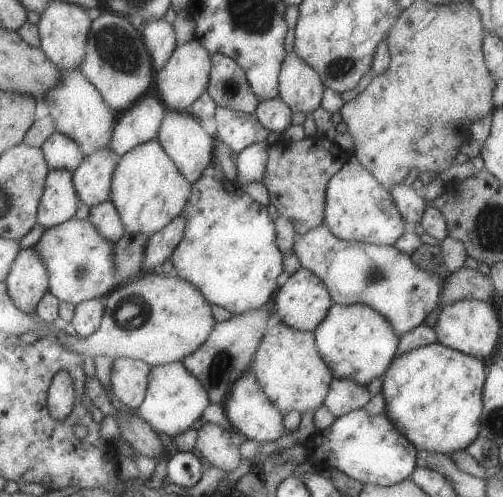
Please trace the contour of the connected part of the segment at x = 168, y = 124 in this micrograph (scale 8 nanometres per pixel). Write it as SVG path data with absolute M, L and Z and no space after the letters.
M166 110L164 119L159 127L157 142L164 148L169 158L177 166L177 170L185 176L185 180L192 185L200 179L202 170L212 164L214 160L213 151L216 146L216 139L208 136L192 115L182 111Z

